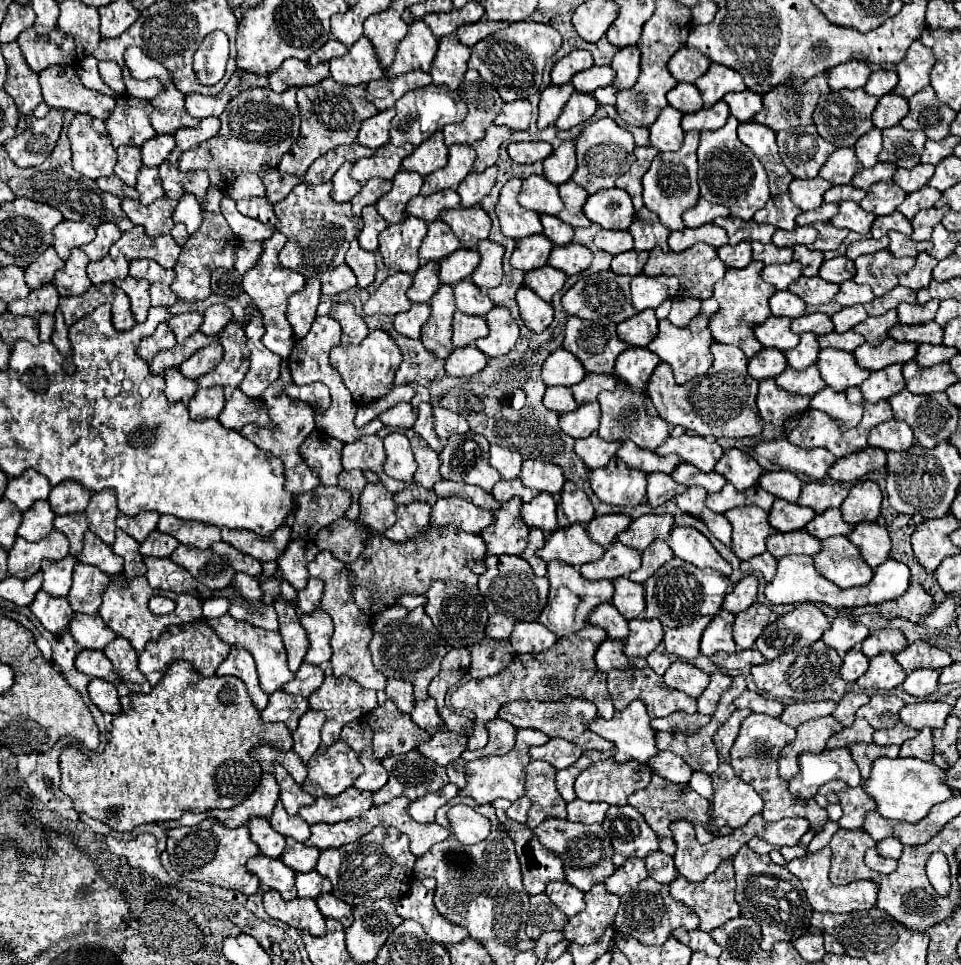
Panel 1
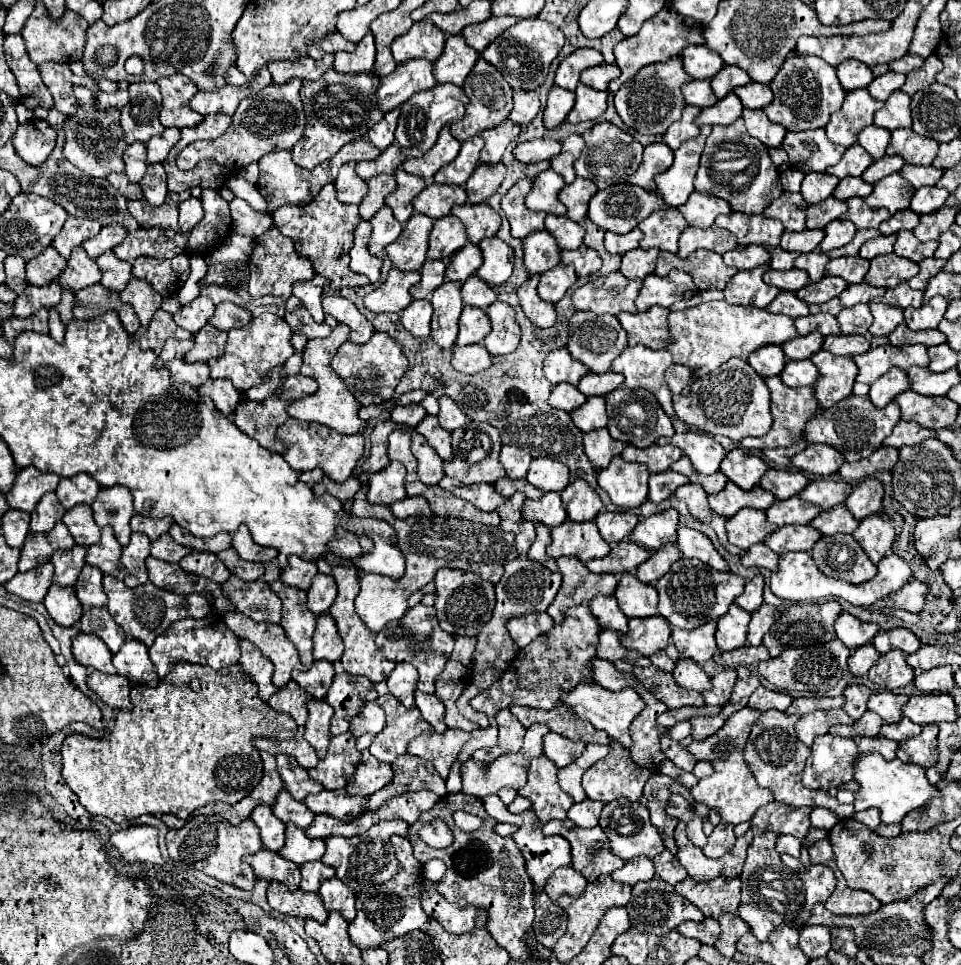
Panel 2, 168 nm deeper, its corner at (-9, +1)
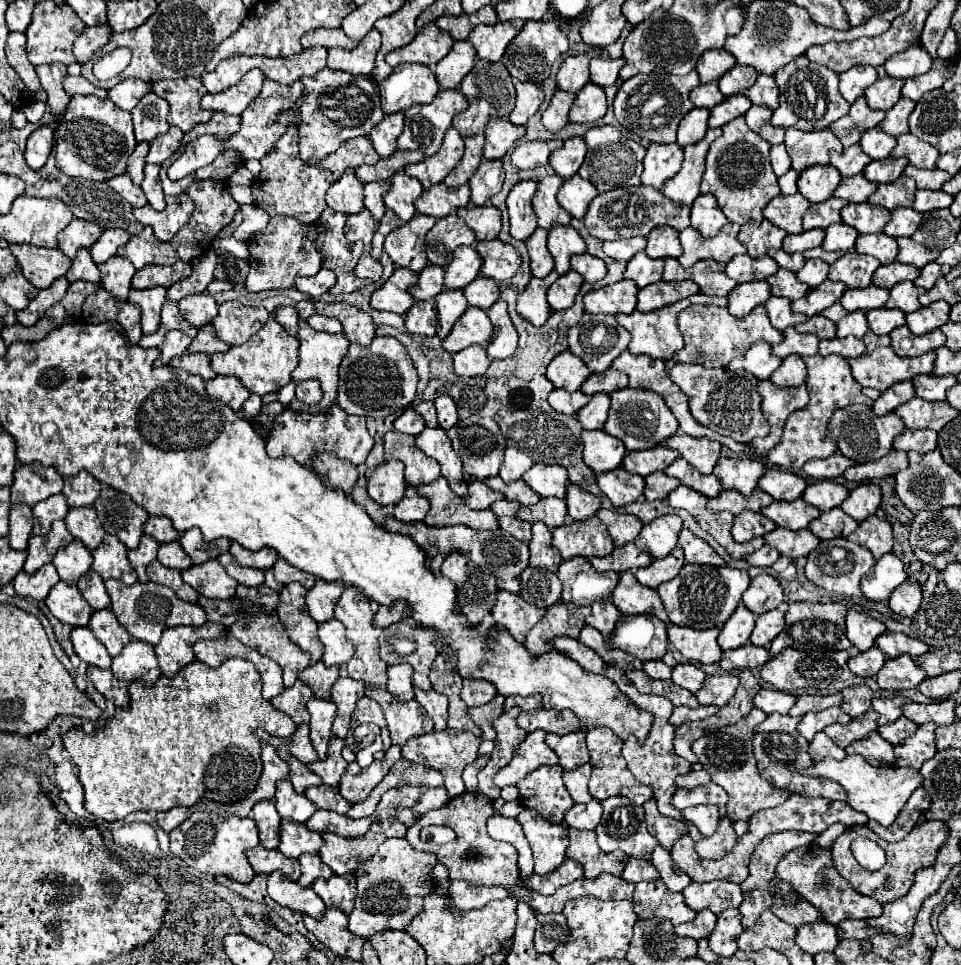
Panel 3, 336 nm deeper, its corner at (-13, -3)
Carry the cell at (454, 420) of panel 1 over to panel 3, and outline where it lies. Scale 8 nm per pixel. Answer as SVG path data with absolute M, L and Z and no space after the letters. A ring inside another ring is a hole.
M440 395L434 403L436 403L436 411L438 411L438 425L442 429L454 427L458 421L458 413L456 413L456 405L454 405L452 397Z

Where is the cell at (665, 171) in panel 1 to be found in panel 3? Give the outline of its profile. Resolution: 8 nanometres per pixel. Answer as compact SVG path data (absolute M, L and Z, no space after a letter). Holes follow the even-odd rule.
M708 129L706 137L702 141L684 149L682 169L662 187L662 193L666 197L670 197L672 201L678 201L678 203L686 203L686 205L694 203L694 199L700 195L698 187L700 187L700 181L704 175L704 157L708 153L710 143L720 135L722 135L722 129Z

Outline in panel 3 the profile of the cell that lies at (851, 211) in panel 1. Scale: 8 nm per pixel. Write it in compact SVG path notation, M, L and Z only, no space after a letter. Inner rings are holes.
M870 203L862 205L846 205L842 209L842 221L852 225L858 233L878 233L890 221L890 211L884 207L876 207Z

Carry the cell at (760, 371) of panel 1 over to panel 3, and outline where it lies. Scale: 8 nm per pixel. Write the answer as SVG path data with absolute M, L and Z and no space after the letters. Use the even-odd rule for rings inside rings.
M754 343L742 359L734 361L734 369L746 369L758 379L768 379L780 363L782 359L772 353L772 347L768 343Z

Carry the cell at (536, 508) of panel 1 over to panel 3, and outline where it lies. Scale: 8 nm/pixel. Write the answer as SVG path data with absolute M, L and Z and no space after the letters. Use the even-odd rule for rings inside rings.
M544 497L544 499L540 499L536 505L520 507L520 509L518 509L518 519L528 521L528 523L542 521L542 523L546 523L550 529L564 525L566 515L568 515L566 501L564 501L564 499L554 499L554 497Z

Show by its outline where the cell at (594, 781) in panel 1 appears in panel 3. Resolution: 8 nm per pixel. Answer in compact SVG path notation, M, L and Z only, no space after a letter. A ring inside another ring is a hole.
M598 727L598 729L590 729L586 733L586 745L590 749L590 763L592 763L592 777L590 777L590 795L598 801L604 801L608 797L614 795L624 795L628 799L632 799L636 805L642 805L644 801L652 799L652 789L642 785L640 781L636 781L636 777L630 773L626 759L620 755L622 753L622 739L614 733L610 733L610 729L606 727Z

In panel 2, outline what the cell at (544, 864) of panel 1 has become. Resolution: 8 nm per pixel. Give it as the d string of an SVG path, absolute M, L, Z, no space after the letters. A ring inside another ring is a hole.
M532 809L514 815L512 823L518 825L518 831L512 835L512 839L516 841L518 849L522 849L526 871L538 887L544 887L550 873L554 873L558 867L570 865L568 841L560 835L546 837L542 833L542 823Z

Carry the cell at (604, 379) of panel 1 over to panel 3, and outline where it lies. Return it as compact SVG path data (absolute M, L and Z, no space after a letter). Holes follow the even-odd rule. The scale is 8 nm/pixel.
M608 369L604 373L592 373L588 377L588 381L582 383L580 391L586 395L594 395L594 393L614 393L618 389L628 387L628 375L616 371L616 369Z

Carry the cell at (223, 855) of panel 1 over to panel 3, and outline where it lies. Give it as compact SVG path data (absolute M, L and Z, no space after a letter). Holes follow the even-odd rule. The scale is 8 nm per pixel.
M192 813L170 833L170 851L190 867L210 875L226 875L238 883L250 883L254 871L246 859L246 849L260 845L258 827L250 817L222 817L216 813Z

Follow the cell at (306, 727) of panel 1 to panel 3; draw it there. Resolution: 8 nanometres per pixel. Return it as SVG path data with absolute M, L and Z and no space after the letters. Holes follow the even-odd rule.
M312 697L306 703L306 707L308 707L308 713L310 713L310 739L312 739L312 745L318 753L318 757L324 759L326 751L328 751L328 743L332 739L332 721L336 717L334 703Z

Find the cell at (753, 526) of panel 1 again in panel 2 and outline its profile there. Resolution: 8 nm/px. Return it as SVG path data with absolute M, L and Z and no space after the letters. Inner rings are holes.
M742 509L726 523L728 541L744 551L750 549L750 545L762 543L764 537L776 529L778 527L766 519L766 513L758 509Z

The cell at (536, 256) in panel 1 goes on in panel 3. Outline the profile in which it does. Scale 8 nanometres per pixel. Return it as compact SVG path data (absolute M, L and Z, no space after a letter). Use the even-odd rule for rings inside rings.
M536 229L534 235L526 241L528 255L530 255L530 267L534 277L546 277L554 269L554 261L550 257L550 251L546 247L546 229Z

